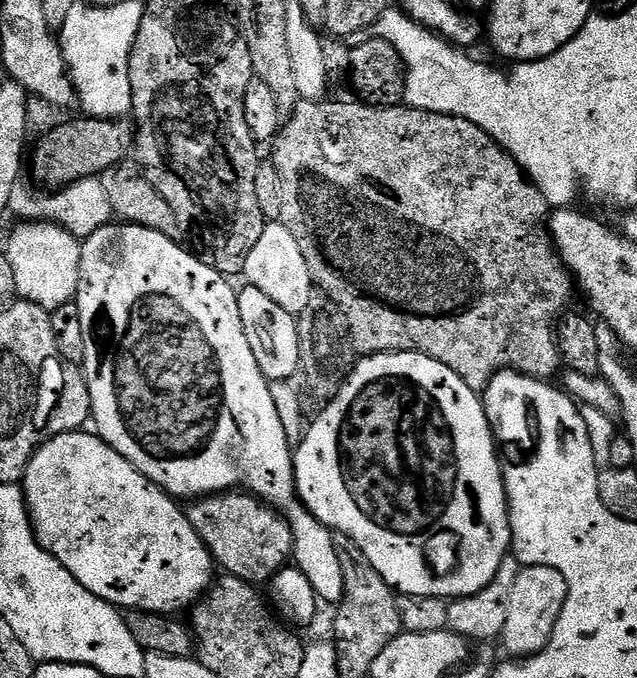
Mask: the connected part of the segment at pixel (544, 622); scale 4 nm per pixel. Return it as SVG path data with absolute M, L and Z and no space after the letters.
M539 562L533 564L533 568L521 567L509 594L502 641L512 658L536 656L548 645L550 634L554 634L554 626L558 622L558 614L562 614L562 606L566 602L568 587L560 571Z

